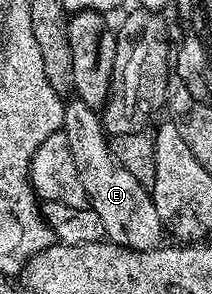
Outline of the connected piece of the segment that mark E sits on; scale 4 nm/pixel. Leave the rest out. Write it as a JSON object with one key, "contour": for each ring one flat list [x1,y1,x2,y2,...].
{"contour":[[82,100,68,101,62,131,67,134,79,180,88,194,90,207,103,223,106,239,131,250,154,251,162,243,165,229,155,209,152,193,115,159,98,111]]}

